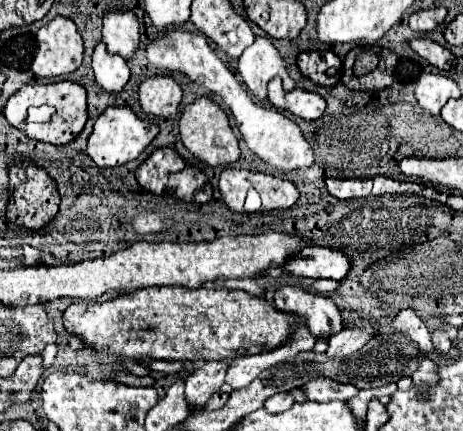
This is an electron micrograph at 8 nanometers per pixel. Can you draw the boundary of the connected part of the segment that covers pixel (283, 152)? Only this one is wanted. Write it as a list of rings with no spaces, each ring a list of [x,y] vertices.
[[[173,30],[163,34],[159,40],[147,46],[147,60],[165,72],[181,72],[189,76],[193,82],[207,88],[215,98],[219,98],[225,106],[229,106],[235,124],[247,144],[249,150],[253,150],[263,162],[271,164],[279,170],[297,170],[297,168],[309,168],[313,164],[313,150],[309,142],[303,138],[299,126],[283,116],[279,110],[271,106],[263,106],[253,102],[253,98],[241,88],[235,74],[223,64],[223,60],[215,54],[215,50],[209,46],[207,38],[203,34],[193,34],[185,30]]]

